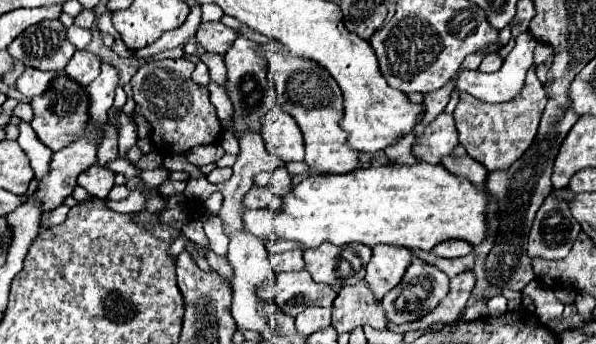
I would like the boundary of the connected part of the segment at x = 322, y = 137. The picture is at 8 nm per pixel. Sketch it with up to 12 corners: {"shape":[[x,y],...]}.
{"shape":[[257,47],[277,105],[297,121],[311,171],[357,169],[331,73]]}

